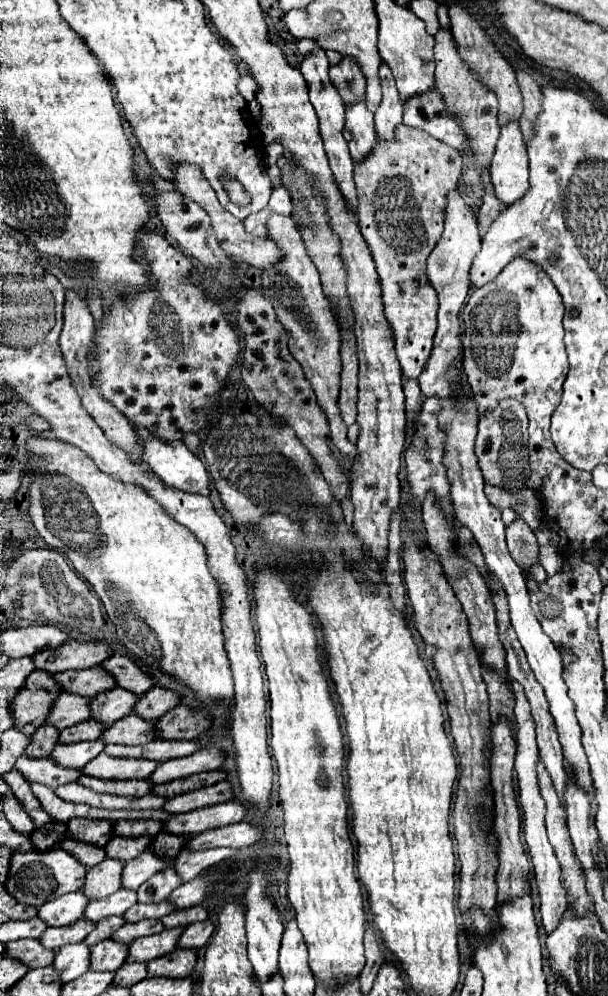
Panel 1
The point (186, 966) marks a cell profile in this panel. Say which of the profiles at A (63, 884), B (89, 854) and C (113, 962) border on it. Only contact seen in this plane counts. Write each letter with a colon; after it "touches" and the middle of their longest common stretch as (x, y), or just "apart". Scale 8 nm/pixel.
A: apart
B: apart
C: apart

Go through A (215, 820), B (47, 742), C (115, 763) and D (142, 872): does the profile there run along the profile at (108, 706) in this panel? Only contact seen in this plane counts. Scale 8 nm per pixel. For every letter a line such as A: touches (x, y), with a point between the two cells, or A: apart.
A: apart
B: apart
C: apart
D: apart

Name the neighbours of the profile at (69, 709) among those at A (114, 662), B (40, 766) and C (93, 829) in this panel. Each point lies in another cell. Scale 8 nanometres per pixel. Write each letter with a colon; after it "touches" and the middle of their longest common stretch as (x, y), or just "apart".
A: apart
B: apart
C: apart

